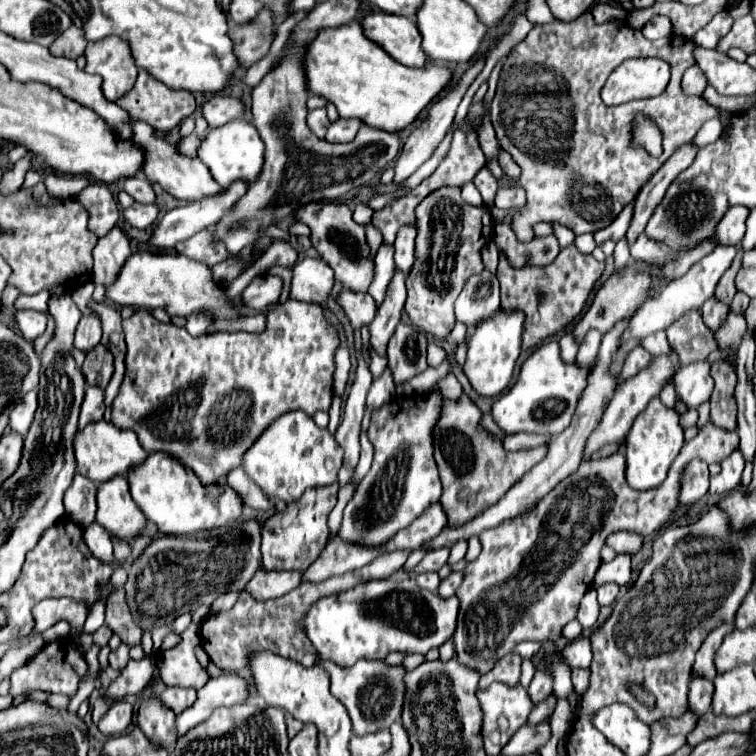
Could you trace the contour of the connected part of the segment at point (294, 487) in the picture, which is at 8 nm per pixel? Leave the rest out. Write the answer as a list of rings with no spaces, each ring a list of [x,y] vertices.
[[[301,410],[279,416],[267,430],[255,440],[255,444],[243,456],[245,474],[271,498],[295,502],[307,488],[327,486],[337,480],[337,472],[343,464],[343,448],[335,442],[329,430],[319,428],[311,416]]]

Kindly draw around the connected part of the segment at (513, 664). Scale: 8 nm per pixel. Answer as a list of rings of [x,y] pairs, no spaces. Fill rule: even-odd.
[[[511,652],[503,656],[499,662],[495,662],[495,666],[481,676],[479,688],[487,688],[491,682],[503,682],[507,686],[515,686],[519,682],[519,670],[521,670],[521,658],[515,652]]]

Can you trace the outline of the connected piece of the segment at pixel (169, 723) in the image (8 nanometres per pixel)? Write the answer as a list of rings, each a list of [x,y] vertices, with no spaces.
[[[149,696],[137,710],[137,724],[157,744],[163,744],[169,752],[175,746],[175,712],[169,706],[161,706],[157,696]]]

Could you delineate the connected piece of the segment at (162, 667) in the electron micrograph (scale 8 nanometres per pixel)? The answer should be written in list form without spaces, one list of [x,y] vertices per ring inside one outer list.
[[[191,624],[181,634],[181,638],[183,640],[175,648],[161,652],[157,662],[159,676],[167,686],[185,686],[199,690],[209,680],[207,670],[197,662],[193,652],[199,644],[199,626]]]

